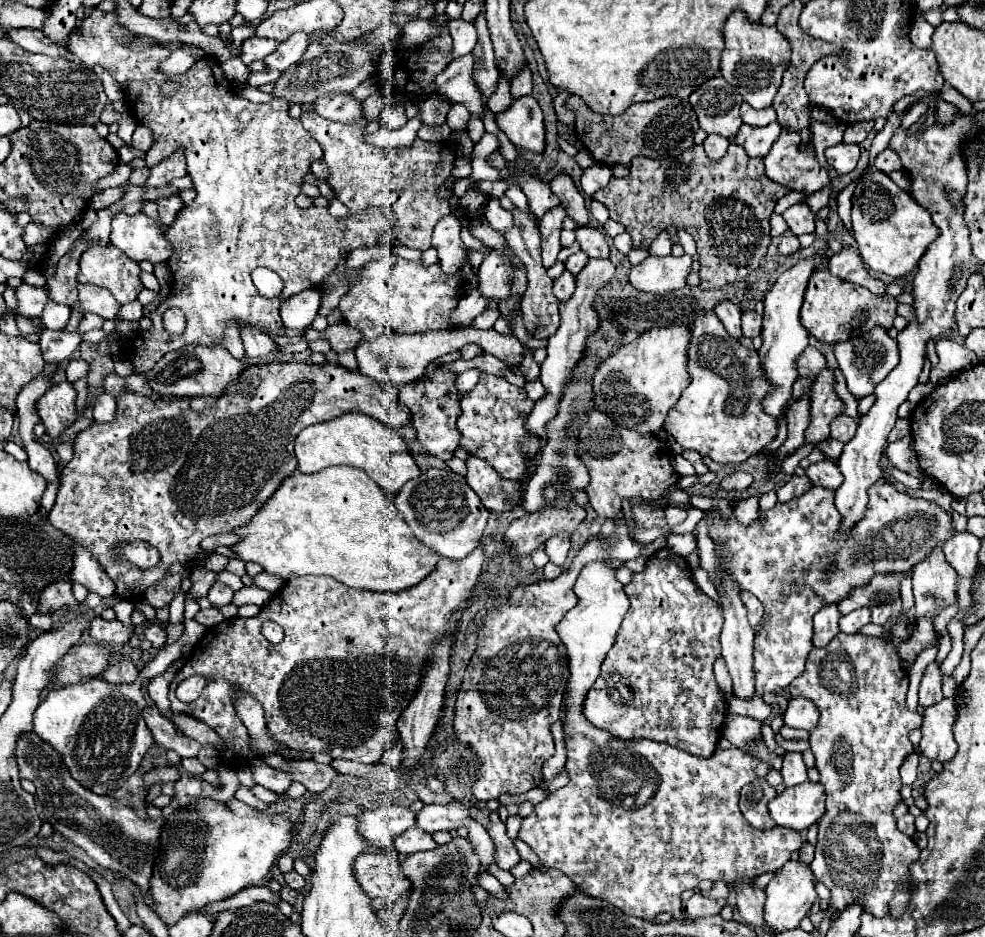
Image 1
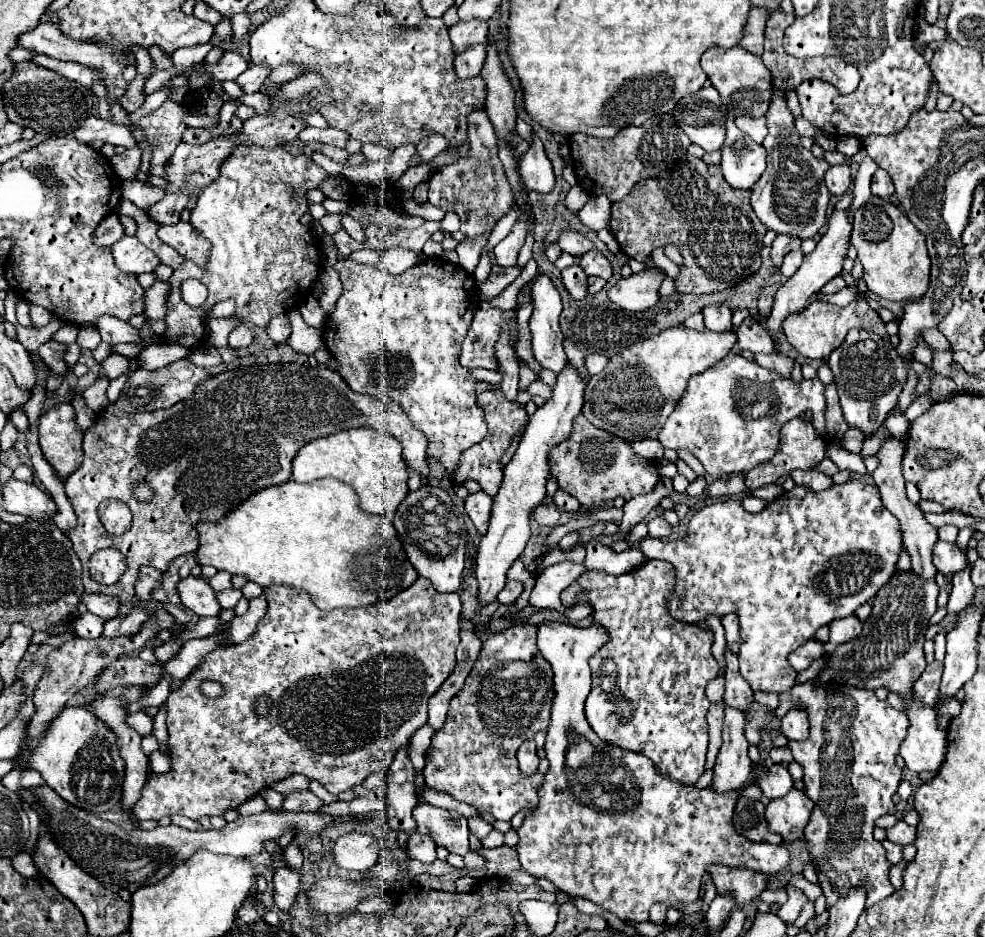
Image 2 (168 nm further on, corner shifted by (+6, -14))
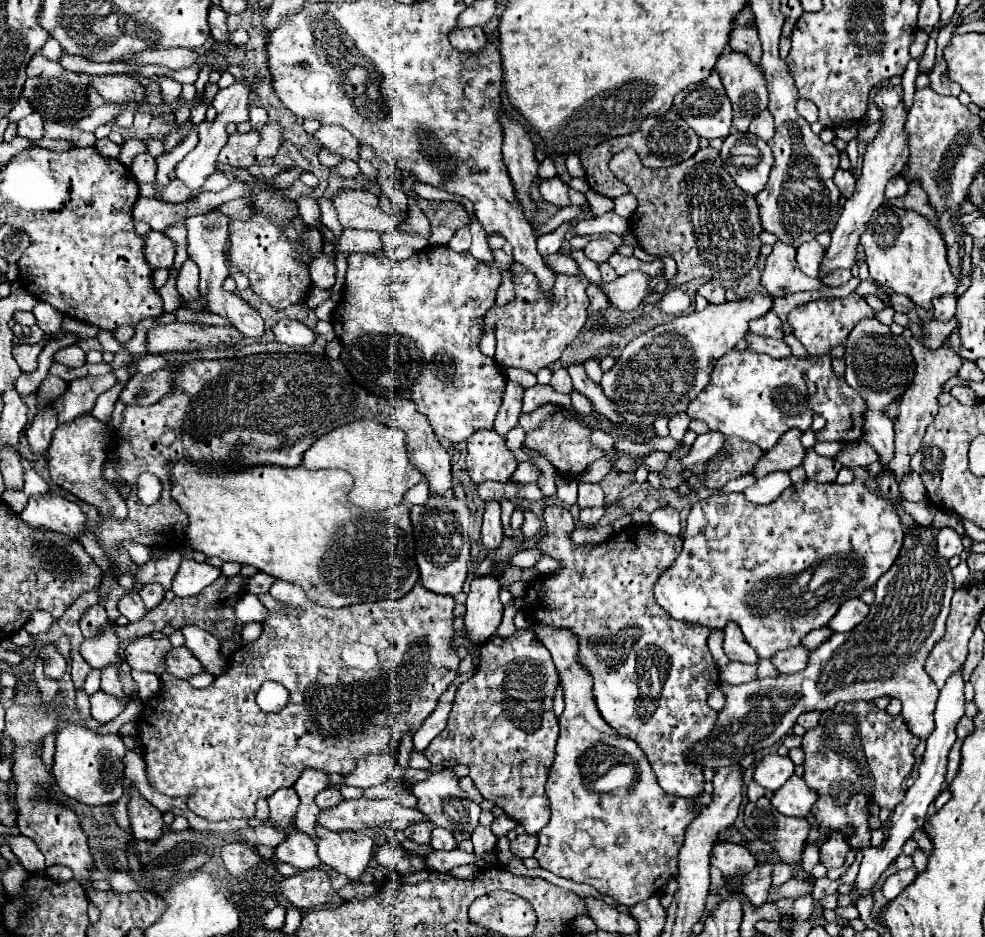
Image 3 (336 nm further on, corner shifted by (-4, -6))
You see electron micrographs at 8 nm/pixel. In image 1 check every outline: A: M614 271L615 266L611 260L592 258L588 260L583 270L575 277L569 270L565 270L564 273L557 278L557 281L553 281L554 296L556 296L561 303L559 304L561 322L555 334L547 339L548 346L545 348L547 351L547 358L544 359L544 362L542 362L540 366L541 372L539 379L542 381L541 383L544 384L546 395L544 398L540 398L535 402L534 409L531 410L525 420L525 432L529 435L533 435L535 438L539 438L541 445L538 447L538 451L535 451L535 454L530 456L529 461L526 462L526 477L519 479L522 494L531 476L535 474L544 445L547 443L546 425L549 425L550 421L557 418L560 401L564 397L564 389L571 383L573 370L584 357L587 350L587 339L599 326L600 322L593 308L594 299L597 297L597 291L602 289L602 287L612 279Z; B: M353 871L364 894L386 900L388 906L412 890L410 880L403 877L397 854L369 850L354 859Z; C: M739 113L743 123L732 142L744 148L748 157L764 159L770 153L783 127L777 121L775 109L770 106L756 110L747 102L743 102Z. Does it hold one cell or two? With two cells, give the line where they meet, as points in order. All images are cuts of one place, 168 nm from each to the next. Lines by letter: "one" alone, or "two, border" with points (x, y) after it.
A: two, border (575, 277), (573, 293), (569, 298), (560, 302)
B: one
C: two, border (777, 121), (761, 126), (742, 123)

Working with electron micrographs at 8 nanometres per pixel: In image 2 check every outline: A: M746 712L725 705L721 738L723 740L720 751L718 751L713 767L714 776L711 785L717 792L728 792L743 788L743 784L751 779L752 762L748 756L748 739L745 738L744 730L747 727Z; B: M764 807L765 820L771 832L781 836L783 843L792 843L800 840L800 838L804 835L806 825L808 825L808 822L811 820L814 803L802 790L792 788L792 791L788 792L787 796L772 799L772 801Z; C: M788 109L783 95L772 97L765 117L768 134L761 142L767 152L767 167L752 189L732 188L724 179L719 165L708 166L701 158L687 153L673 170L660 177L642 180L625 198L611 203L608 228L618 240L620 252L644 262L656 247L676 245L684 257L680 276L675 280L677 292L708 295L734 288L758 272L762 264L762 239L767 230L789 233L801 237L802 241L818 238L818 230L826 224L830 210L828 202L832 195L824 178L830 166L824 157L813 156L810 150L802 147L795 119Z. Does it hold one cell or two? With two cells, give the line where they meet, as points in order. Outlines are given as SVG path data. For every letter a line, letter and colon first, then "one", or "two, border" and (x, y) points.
A: one
B: one
C: two, border (751, 189), (749, 203), (755, 215), (767, 229)

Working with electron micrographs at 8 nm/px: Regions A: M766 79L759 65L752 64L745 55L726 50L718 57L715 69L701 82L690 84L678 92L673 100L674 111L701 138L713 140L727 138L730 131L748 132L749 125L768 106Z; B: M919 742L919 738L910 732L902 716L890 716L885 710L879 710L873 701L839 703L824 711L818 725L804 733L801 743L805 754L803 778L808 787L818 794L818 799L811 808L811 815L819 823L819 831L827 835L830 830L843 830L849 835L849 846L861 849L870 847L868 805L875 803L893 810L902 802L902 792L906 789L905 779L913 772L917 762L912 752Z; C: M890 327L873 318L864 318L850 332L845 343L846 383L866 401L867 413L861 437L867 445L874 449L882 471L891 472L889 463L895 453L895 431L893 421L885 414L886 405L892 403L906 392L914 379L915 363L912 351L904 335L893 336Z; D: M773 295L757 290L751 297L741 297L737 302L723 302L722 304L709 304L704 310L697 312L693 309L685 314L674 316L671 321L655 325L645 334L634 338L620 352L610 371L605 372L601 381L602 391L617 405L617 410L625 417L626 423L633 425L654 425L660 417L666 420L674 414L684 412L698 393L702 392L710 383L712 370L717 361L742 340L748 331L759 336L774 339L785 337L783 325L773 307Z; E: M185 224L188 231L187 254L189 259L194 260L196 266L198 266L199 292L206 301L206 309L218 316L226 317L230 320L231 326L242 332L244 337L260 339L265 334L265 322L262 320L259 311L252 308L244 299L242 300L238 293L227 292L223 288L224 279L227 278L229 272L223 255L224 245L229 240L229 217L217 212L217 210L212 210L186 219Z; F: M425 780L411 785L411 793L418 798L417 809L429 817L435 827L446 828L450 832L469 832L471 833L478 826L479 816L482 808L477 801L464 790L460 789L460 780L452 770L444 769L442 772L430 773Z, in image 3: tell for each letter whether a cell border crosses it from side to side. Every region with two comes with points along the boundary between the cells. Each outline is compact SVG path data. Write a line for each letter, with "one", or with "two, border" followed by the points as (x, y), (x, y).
A: two, border (715, 68), (730, 102), (732, 129)
B: one
C: one
D: two, border (770, 310), (752, 319), (748, 323), (749, 330)
E: one
F: one

